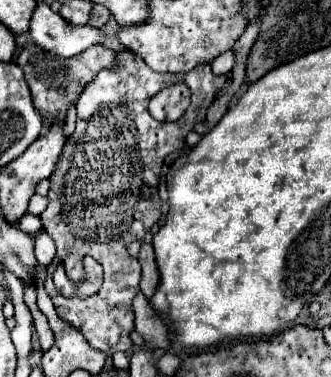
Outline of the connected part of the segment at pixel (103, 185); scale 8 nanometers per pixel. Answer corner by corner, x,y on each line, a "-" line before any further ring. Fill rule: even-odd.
124,50
118,54
118,70
102,70
94,82
86,86
82,92
76,110
76,130
66,140
64,150
60,154
60,160
56,164
56,170
50,176
50,204
40,214
44,232
56,242
58,250
64,250
66,244
60,246
60,242
72,242
80,240
80,248
84,246
84,252
94,256
104,271
102,290
88,300
76,300
76,298
64,298
56,294
52,298
56,312
60,318
64,318
68,324
76,326
88,344
96,350
106,352
112,356
114,352
122,350
128,352
132,348
130,332
134,330
134,314
132,314
132,298
140,292
140,264
137,258
128,254
128,246
134,241
144,238
144,234
160,220
160,206
162,200
158,198
158,182
160,182
160,170
164,166
164,158
176,150
180,150
186,144
188,132
194,130
198,122
204,120
206,108
214,102
216,94
220,92
224,84
224,76
214,76
210,70
210,64
198,64
194,70
186,74
166,74
164,78
158,76
148,64
134,52
-
186,82
186,86
192,90
192,104
186,110
186,114
178,122
158,122
150,116
148,102
154,94
160,92
160,88

